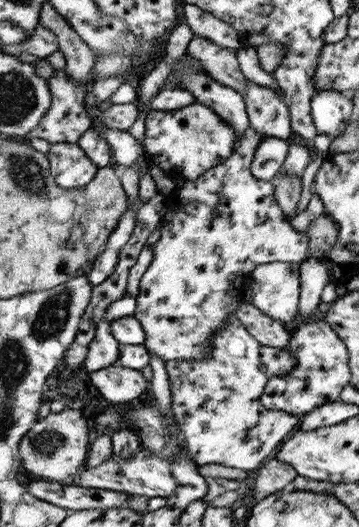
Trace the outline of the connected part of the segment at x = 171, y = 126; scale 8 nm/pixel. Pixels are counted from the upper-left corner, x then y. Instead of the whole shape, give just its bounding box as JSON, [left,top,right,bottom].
[144,101,237,181]

